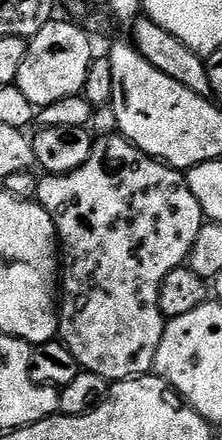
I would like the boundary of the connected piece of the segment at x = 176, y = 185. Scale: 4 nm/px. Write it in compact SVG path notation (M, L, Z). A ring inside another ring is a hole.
M116 132L107 134L106 137L98 137L93 142L91 155L87 155L87 163L70 173L55 173L45 175L37 182L37 195L35 198L38 205L44 207L47 215L57 228L57 240L59 242L59 316L57 328L59 340L65 344L75 355L82 370L104 377L110 383L128 381L135 377L144 377L153 368L155 351L159 351L159 339L163 339L166 317L159 311L159 287L163 279L173 269L180 269L188 262L189 252L195 243L195 235L199 235L203 224L203 214L199 207L199 199L191 191L186 174L179 169L149 157L139 147L135 147L123 136Z

